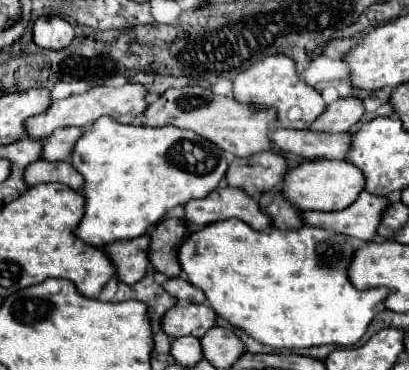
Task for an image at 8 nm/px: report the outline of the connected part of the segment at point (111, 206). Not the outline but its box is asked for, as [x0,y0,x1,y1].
[75,115,229,247]

